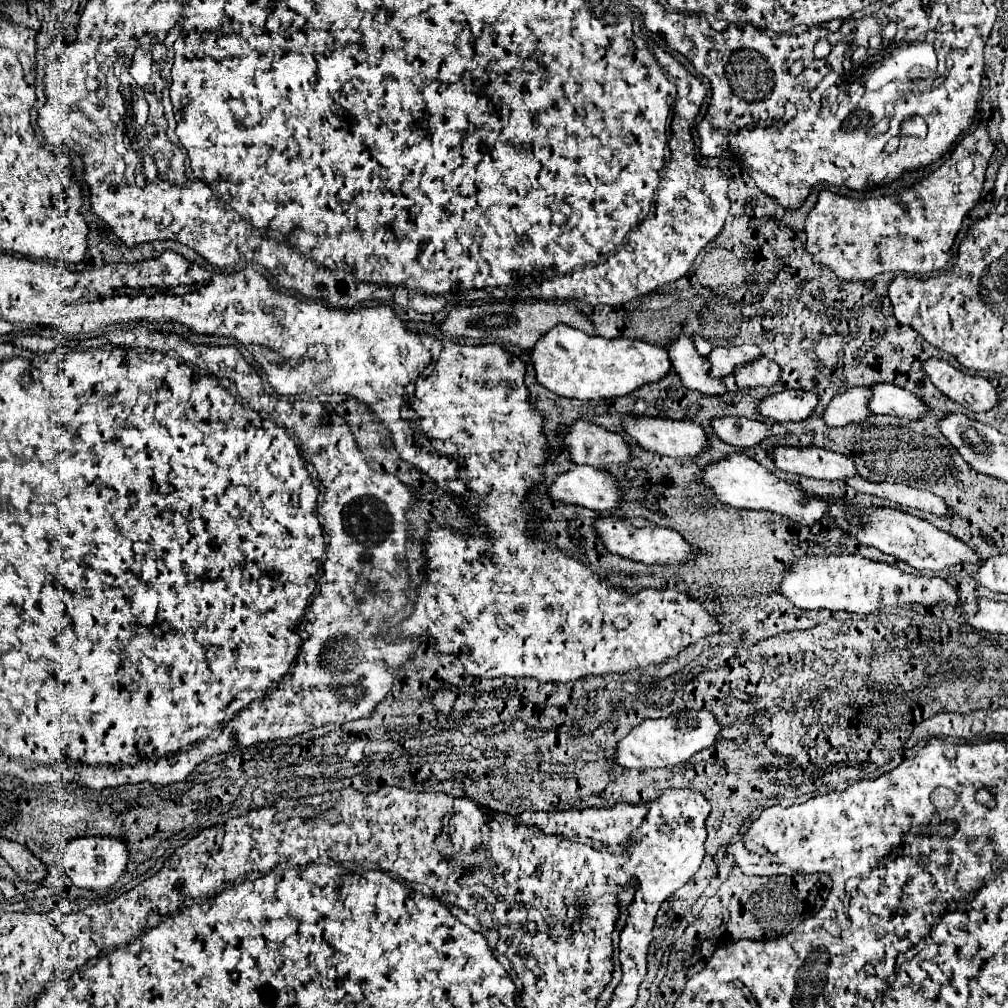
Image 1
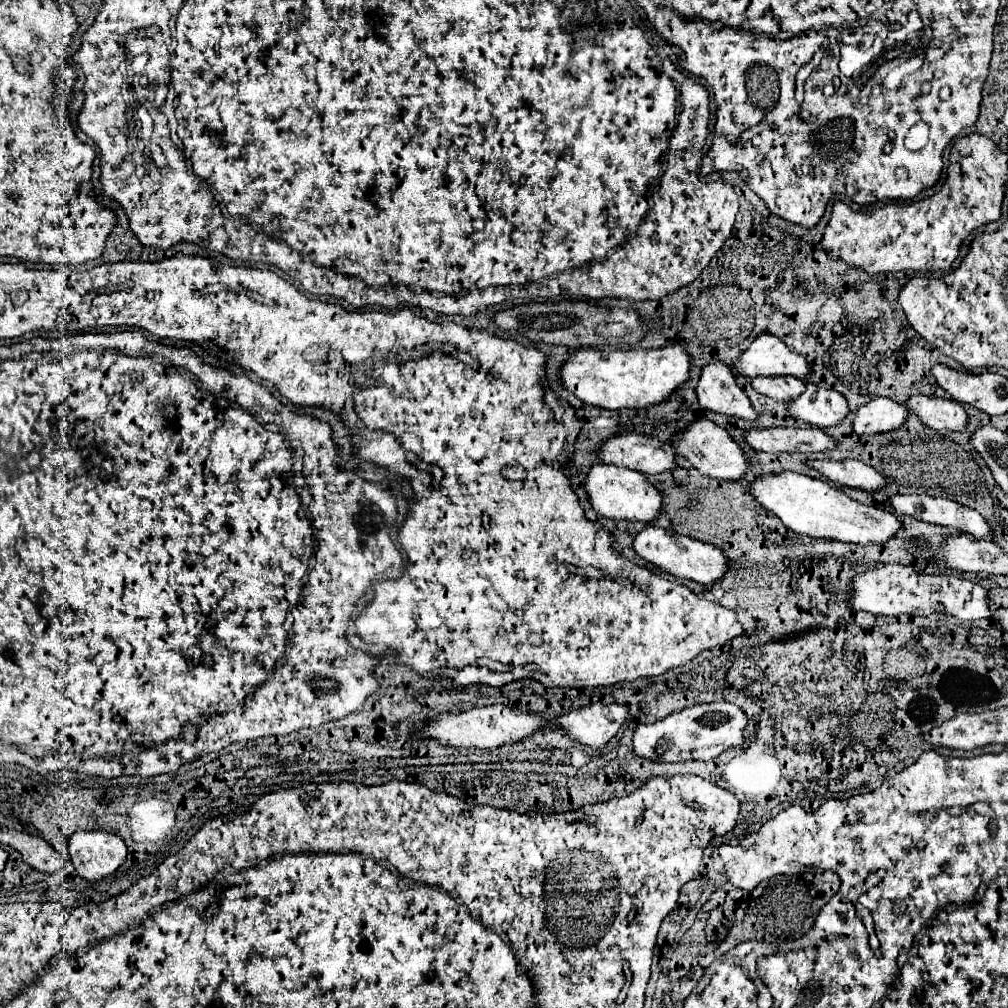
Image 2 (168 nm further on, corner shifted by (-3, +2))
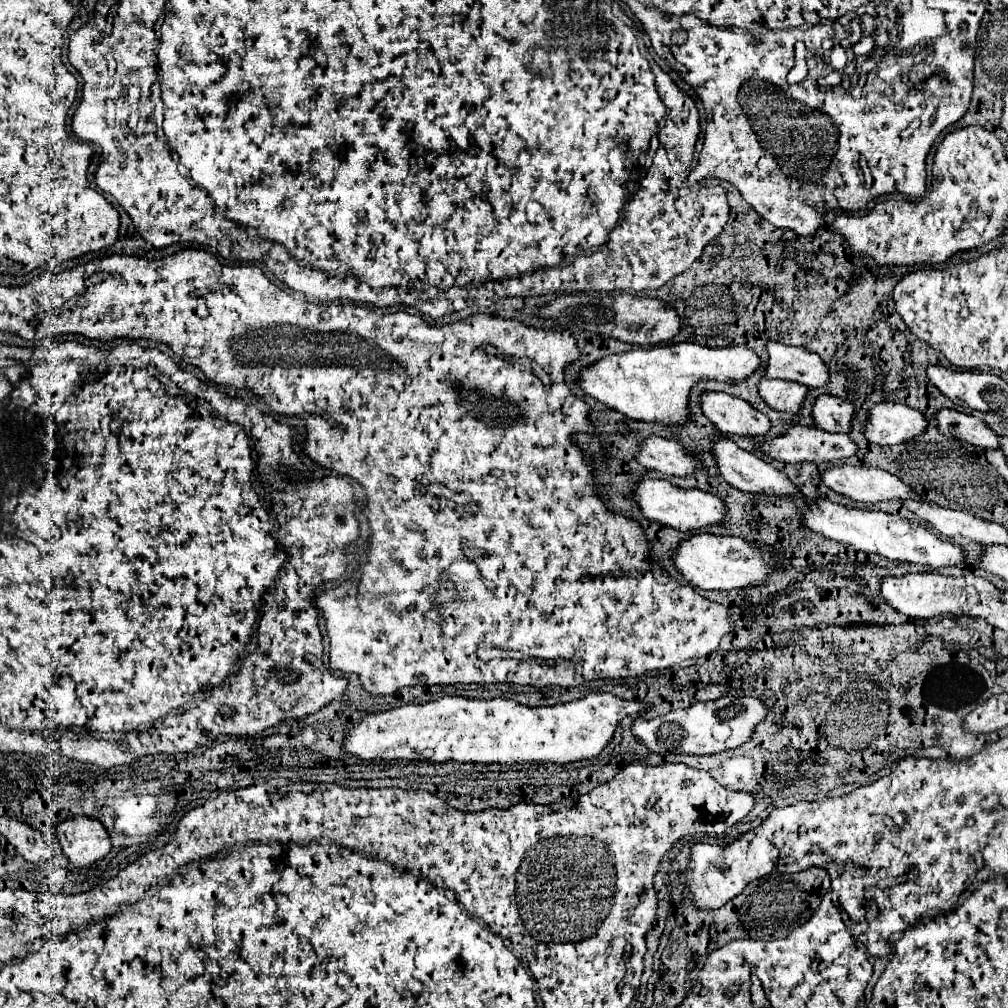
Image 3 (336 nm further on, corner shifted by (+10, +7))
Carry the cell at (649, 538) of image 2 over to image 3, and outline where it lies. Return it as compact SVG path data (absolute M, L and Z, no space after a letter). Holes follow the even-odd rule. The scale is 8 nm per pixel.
M698 533L690 539L680 541L680 545L672 555L672 561L680 571L680 575L694 587L732 591L732 589L764 583L768 571L776 565L772 551L774 549L770 545L762 547L760 543L748 543L740 537L720 537L710 533Z

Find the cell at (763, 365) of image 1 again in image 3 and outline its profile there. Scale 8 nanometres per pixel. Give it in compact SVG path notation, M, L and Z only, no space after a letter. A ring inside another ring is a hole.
M760 379L758 383L760 397L776 411L798 413L808 387L800 387L800 383L784 383L778 379Z

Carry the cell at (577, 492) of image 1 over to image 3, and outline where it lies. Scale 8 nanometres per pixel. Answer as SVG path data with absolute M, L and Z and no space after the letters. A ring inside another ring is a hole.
M640 477L636 481L636 489L632 491L632 499L636 501L640 513L648 521L670 525L670 527L680 529L680 531L700 529L704 525L722 523L722 517L724 517L724 511L726 511L722 499L718 499L718 497L714 497L710 493L704 493L700 489L680 489L680 487L674 487L666 479Z

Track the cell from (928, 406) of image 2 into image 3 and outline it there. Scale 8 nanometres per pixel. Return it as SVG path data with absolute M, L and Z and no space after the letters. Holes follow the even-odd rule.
M942 407L936 413L936 423L938 423L938 431L946 437L954 437L960 441L968 441L976 447L982 449L996 449L998 447L998 435L980 419Z

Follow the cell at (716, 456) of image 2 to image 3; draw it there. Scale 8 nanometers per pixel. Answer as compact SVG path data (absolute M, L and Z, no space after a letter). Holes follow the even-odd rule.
M724 435L712 439L712 457L718 463L720 477L726 483L730 483L732 487L740 489L740 491L748 491L748 493L768 493L768 495L798 495L796 485L790 483L790 479L786 475L778 473L770 463L762 461L754 453L740 449L732 439L728 439Z

